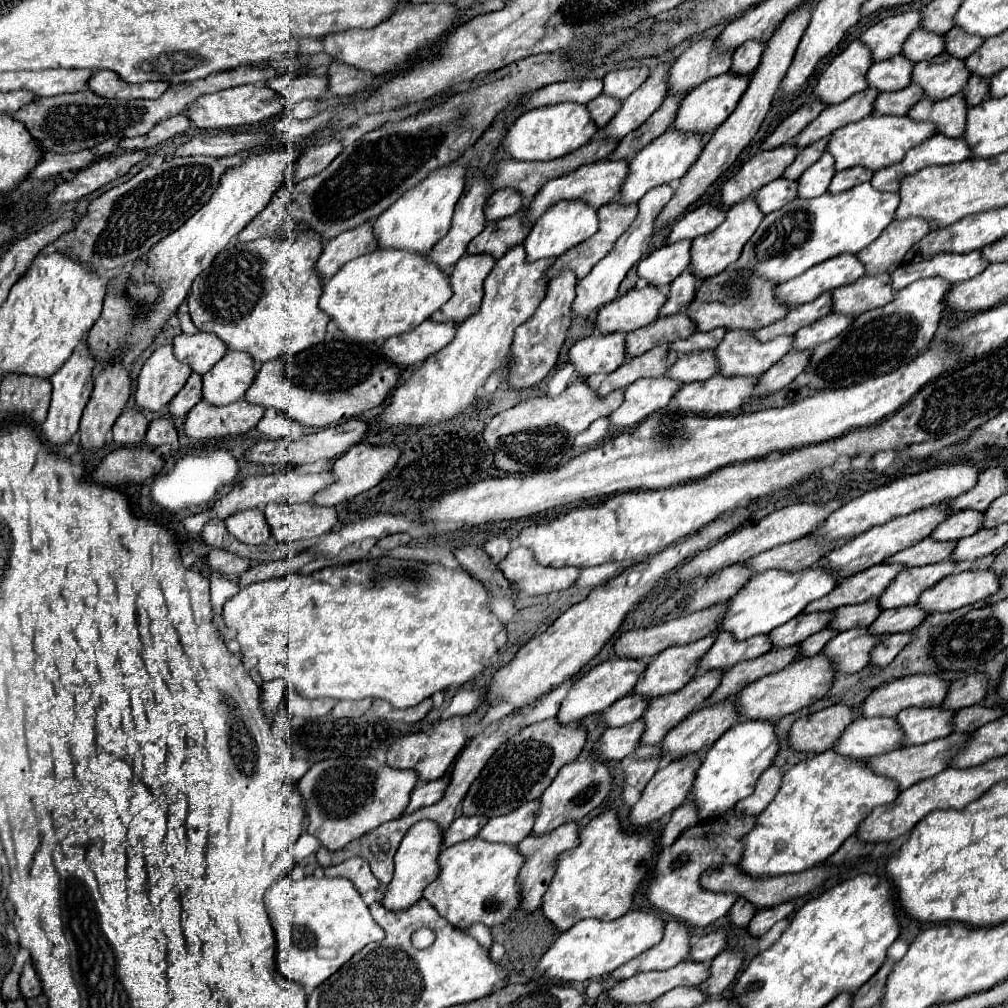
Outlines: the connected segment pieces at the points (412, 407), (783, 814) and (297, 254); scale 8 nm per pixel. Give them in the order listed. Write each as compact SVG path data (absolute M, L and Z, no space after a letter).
M523 245L509 249L485 279L485 297L479 311L467 317L455 339L431 355L413 377L395 389L389 407L381 415L383 427L389 425L425 425L447 421L475 401L475 393L487 377L497 371L509 353L515 329L523 325L539 307L547 289L547 269L555 261L527 261Z
M833 749L807 757L805 761L799 761L793 769L785 773L779 793L769 803L769 807L757 817L757 825L753 827L753 831L743 839L745 853L739 867L753 877L763 877L763 875L799 873L817 863L823 863L843 845L847 837L857 833L859 823L873 811L873 807L893 803L897 795L899 795L897 781L877 775L873 769L865 765L865 761L839 755Z
M299 225L299 233L291 237L263 237L249 243L231 243L223 249L209 269L205 269L195 281L189 297L189 313L199 331L215 333L229 349L247 351L257 363L265 363L283 355L301 353L325 339L329 323L327 313L319 309L321 277L315 273L315 259L323 251L321 237L307 233Z

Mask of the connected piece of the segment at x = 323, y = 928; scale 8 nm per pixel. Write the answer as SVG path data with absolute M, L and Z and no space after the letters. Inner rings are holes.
M289 875L281 877L267 891L267 911L275 929L275 937L279 943L279 969L291 981L303 985L307 993L319 987L327 977L331 977L343 963L347 963L355 953L359 953L365 945L373 941L381 941L385 937L383 929L373 921L369 907L361 899L359 891L351 881L343 877L303 877L301 881L293 881ZM269 907L295 907L293 911L271 911Z

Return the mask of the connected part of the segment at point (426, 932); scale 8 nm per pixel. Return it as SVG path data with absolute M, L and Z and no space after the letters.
M419 929L419 931L413 935L413 943L415 943L417 949L429 947L433 941L435 941L435 933L433 933L431 929Z

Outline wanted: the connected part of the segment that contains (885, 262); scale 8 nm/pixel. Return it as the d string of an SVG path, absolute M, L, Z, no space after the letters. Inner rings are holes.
M911 217L911 221L893 221L883 235L879 235L875 243L865 247L857 257L865 265L867 275L885 273L893 263L901 263L909 247L931 231L931 225L919 217Z

